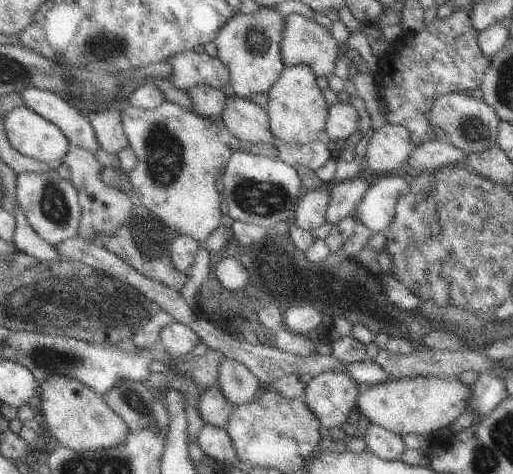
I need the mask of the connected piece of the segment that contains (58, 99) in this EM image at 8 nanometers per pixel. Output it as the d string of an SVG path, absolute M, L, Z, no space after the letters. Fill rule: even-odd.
M28 88L21 96L35 113L60 127L71 144L93 153L102 149L91 122L81 115L77 107L67 102L65 95L51 90Z

